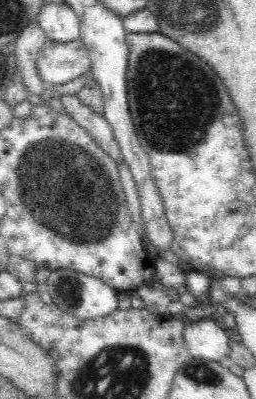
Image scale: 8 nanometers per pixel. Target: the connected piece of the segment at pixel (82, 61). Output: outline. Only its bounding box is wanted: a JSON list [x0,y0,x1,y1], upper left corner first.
[37,40,91,87]

